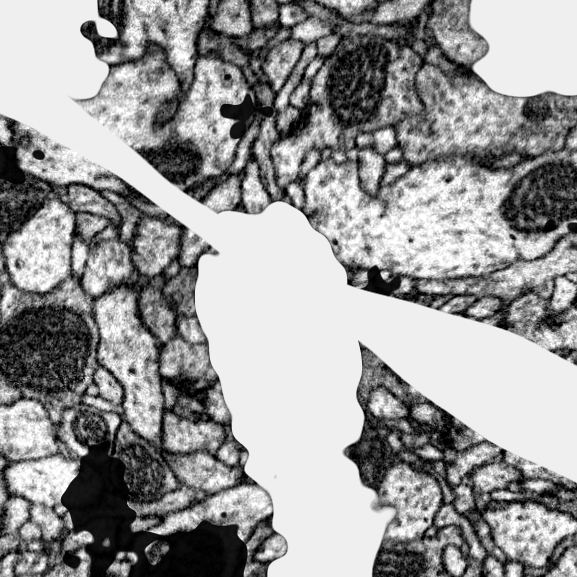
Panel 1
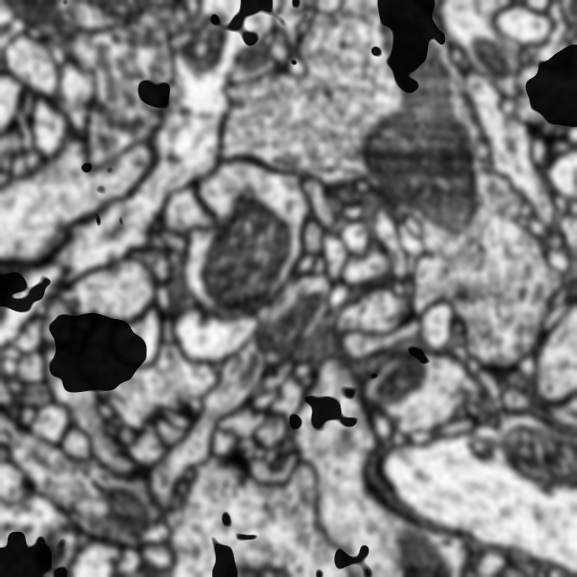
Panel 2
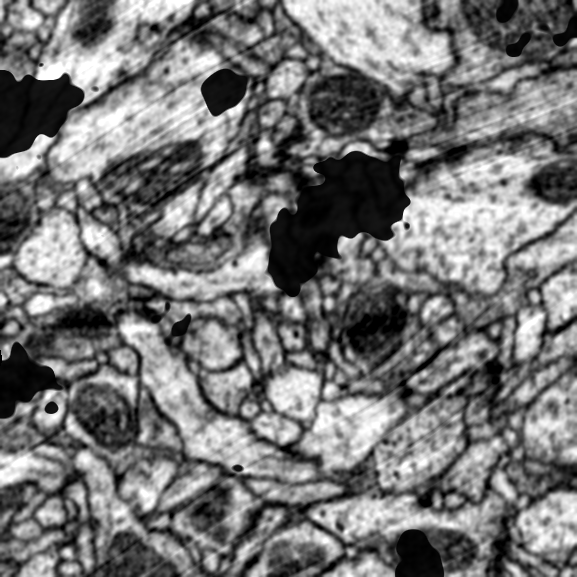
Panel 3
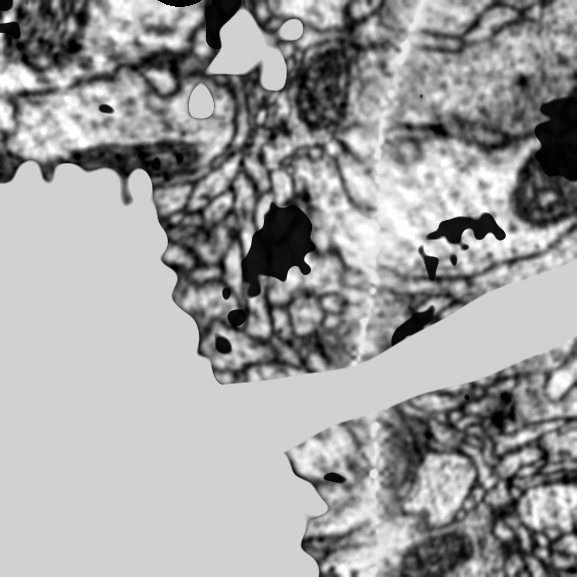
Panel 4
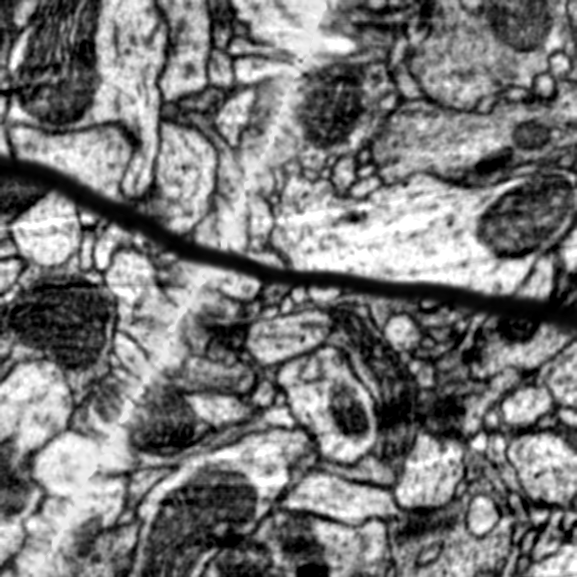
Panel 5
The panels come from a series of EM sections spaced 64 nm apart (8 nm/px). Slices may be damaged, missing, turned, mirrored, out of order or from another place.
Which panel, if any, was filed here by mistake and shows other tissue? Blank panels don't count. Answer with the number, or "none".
2

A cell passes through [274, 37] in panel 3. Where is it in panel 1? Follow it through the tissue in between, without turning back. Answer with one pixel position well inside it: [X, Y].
[260, 38]

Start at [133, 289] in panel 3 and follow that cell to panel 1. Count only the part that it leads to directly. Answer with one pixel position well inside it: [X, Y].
[157, 316]

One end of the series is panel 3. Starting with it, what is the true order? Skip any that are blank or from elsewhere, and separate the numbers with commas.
3, 4, 1, 5

